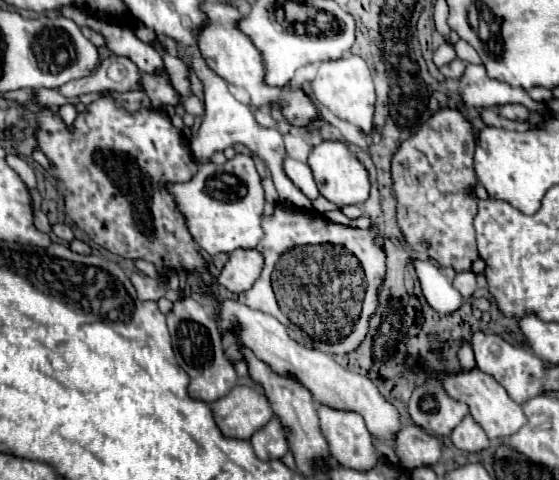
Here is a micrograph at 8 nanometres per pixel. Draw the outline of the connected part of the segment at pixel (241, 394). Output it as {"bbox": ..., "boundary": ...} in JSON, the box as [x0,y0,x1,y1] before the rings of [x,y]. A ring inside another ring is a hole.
{"bbox":[212,386,274,440],"boundary":[[[234,386],[224,398],[212,404],[220,430],[230,438],[248,440],[274,416],[264,392],[250,386]]]}

